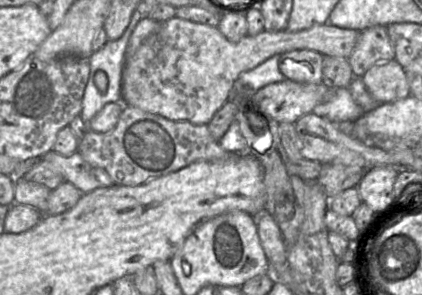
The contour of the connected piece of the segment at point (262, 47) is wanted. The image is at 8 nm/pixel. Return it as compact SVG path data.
M174 16L169 20L159 22L157 29L140 44L140 46L131 56L126 57L126 52L125 52L125 61L121 74L121 100L125 106L136 107L145 112L151 114L157 114L172 121L189 121L193 124L207 125L212 119L215 112L228 100L229 91L234 81L238 78L238 76L242 72L253 69L254 67L261 64L262 62L264 62L273 55L280 55L283 54L284 52L288 52L291 50L299 50L299 49L314 50L321 53L322 55L343 57L348 59L357 43L360 32L361 31L357 31L354 29L340 28L327 22L322 25L314 25L308 29L304 29L296 32L291 32L288 30L271 32L264 29L263 31L261 31L256 35L247 34L246 36L242 37L238 42L230 42L218 30L217 27L204 25L197 22L192 22Z

